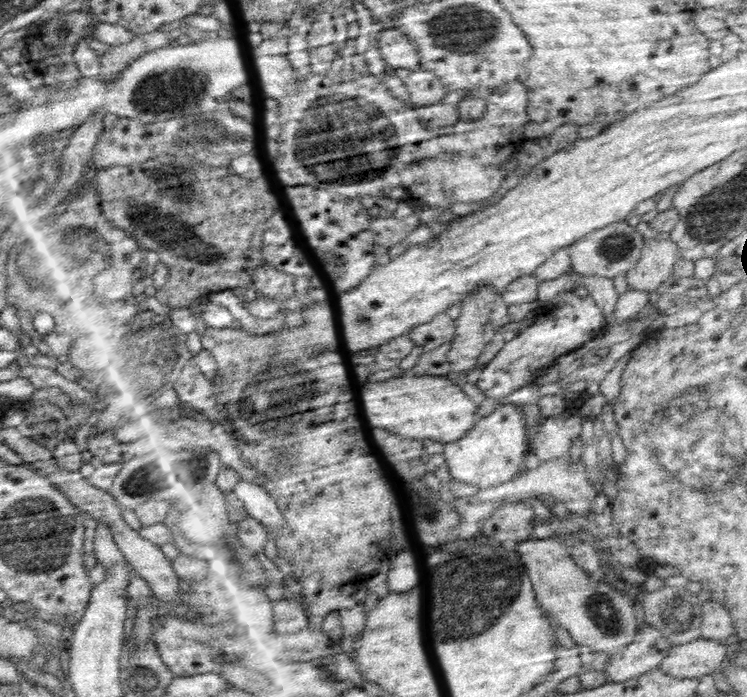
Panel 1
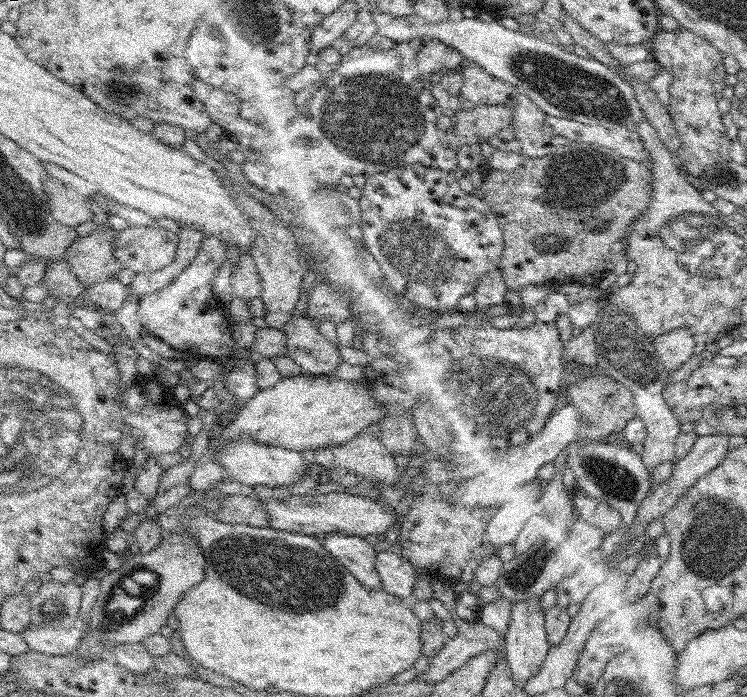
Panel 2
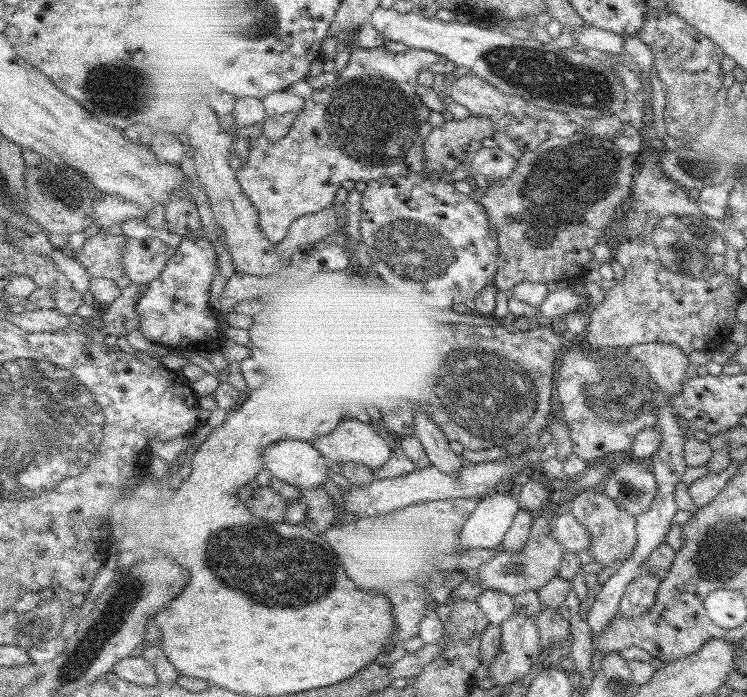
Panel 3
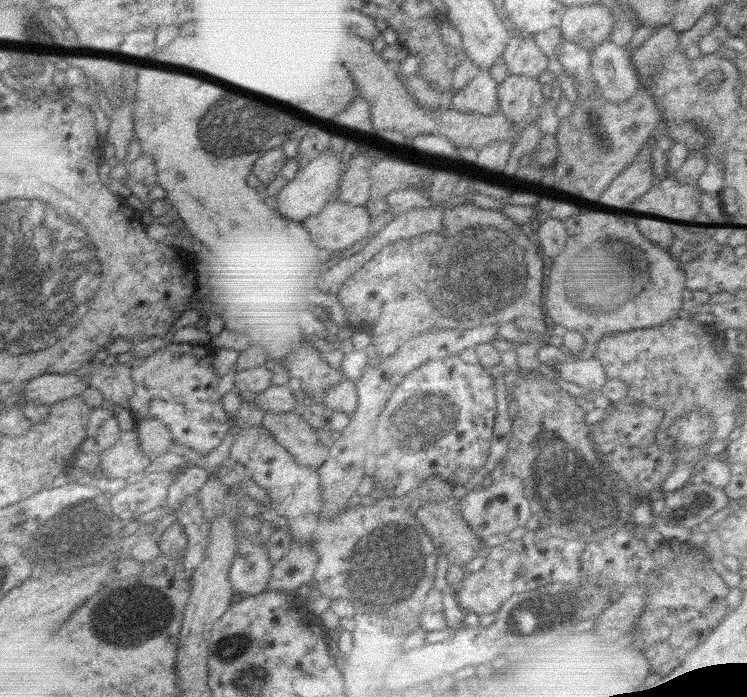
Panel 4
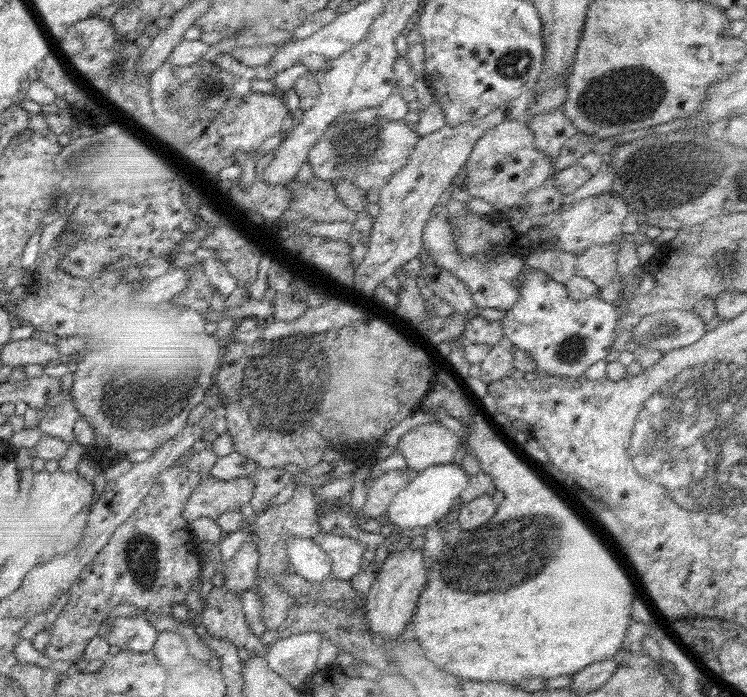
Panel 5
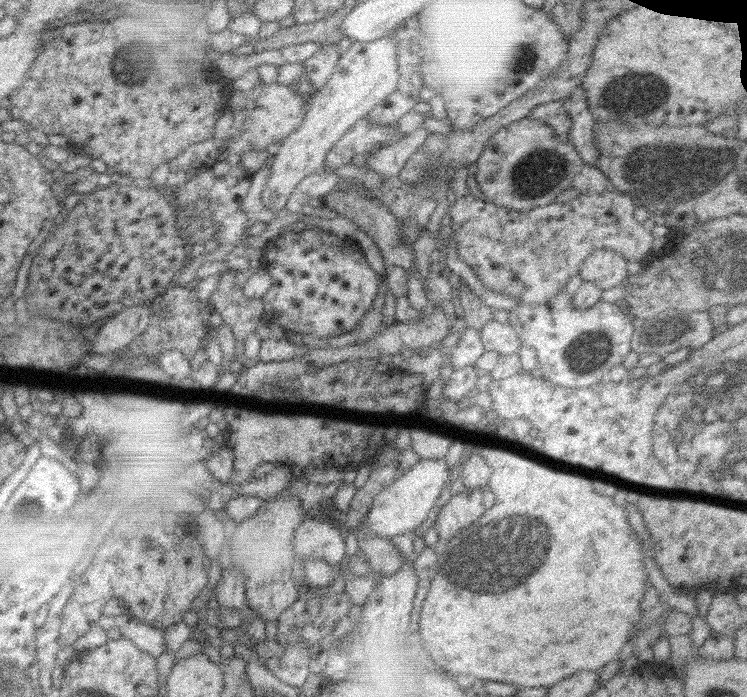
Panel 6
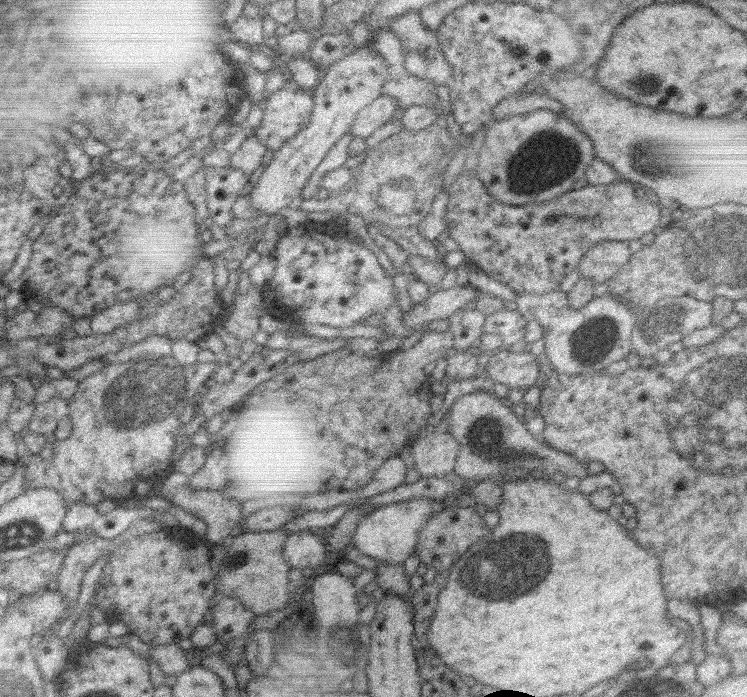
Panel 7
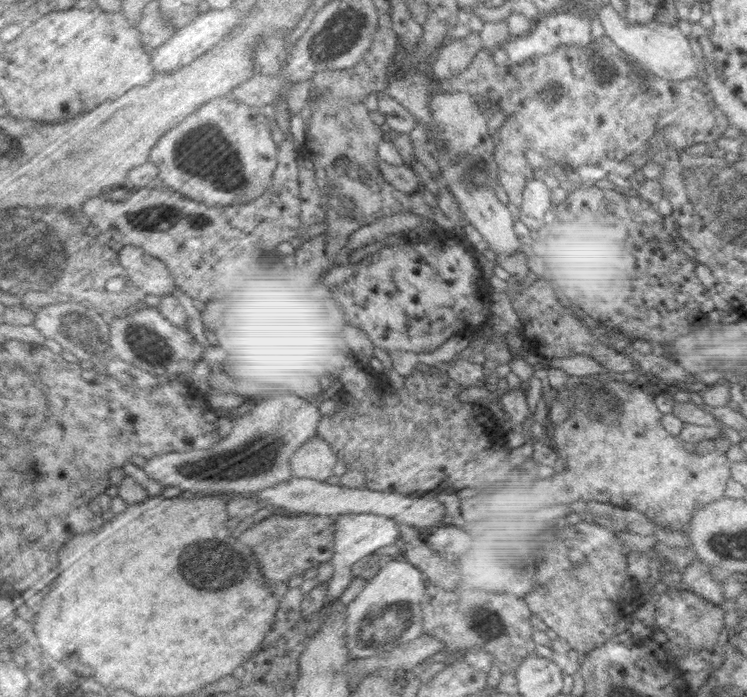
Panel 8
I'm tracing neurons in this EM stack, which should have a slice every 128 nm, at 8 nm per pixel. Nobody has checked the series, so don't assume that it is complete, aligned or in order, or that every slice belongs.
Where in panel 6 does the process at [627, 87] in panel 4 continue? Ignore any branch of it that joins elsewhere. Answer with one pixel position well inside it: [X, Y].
[146, 638]

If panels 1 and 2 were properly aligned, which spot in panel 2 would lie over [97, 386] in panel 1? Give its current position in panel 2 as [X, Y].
[667, 375]

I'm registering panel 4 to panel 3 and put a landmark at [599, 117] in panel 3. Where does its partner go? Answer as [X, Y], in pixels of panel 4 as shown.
[610, 561]

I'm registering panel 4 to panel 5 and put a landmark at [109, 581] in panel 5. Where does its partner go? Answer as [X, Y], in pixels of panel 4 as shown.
[627, 115]

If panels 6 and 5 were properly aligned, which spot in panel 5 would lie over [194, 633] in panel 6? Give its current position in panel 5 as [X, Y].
[197, 636]

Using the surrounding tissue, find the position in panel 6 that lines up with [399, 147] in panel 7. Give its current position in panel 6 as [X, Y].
[398, 154]

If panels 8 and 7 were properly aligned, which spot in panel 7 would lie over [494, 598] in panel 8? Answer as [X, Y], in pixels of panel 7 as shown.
[248, 614]

